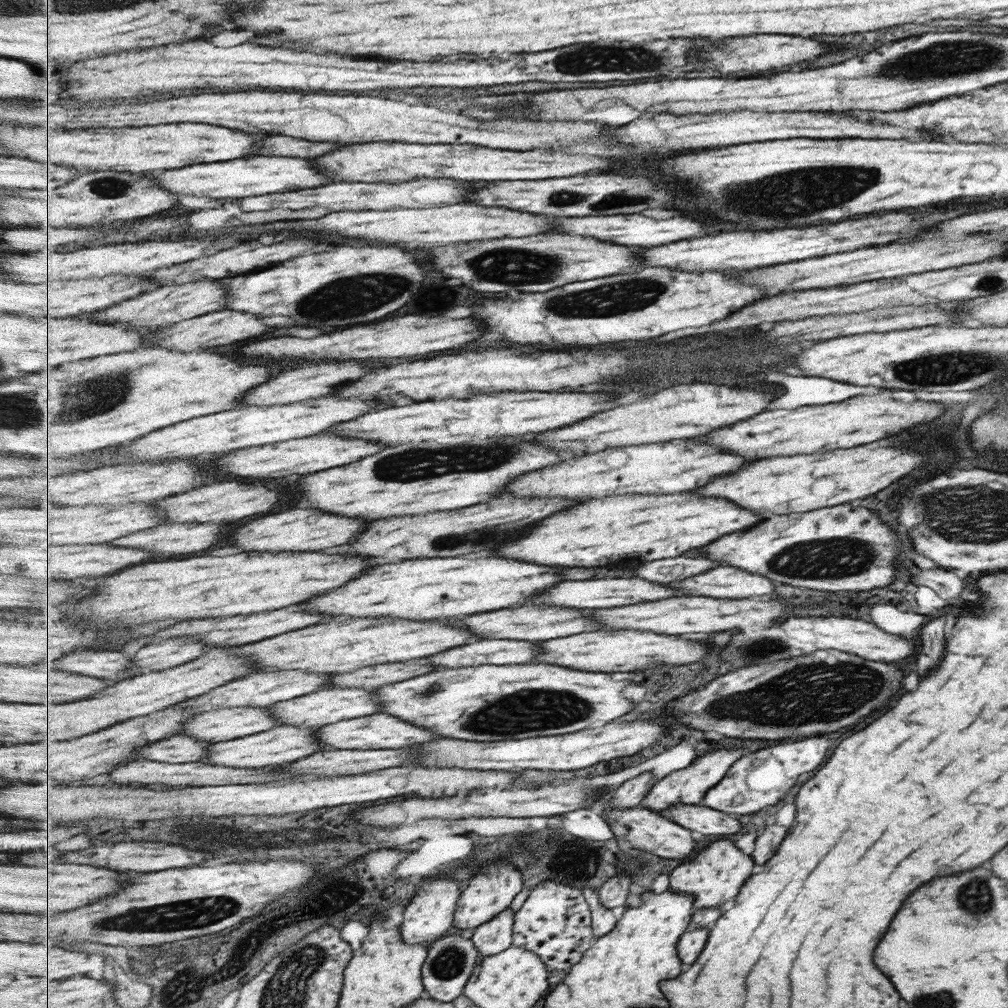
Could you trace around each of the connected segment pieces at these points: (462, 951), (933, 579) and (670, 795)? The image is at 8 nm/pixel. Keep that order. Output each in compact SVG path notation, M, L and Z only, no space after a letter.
M458 930L450 931L443 938L431 944L428 948L428 960L424 964L424 985L426 996L441 1002L455 1002L464 994L466 984L472 978L472 973L476 971L476 964L481 961L481 952L477 950L472 938L463 938Z
M915 566L909 570L911 582L917 586L927 586L931 588L941 600L953 600L959 596L963 588L963 580L959 580L955 574L945 572L941 568L933 570L917 570Z
M717 748L713 752L707 752L703 754L701 758L697 758L689 768L685 768L683 772L673 772L669 774L667 778L662 778L658 781L653 789L649 791L647 797L643 799L642 806L655 812L656 814L667 814L667 810L670 810L669 806L675 806L675 804L681 804L681 798L683 798L683 804L699 804L705 794L717 786L725 774L729 772L729 768L743 756L743 750L727 750L727 748Z

